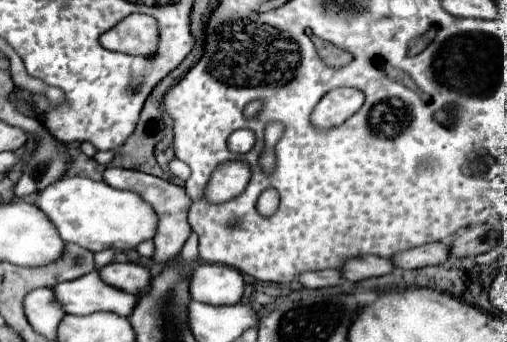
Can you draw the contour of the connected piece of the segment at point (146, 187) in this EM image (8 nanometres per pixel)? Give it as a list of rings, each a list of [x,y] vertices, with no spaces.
[[[108,167],[104,171],[104,181],[110,185],[110,187],[116,187],[116,189],[126,189],[126,191],[134,191],[138,195],[142,195],[156,211],[158,215],[158,231],[156,231],[156,237],[154,237],[154,243],[156,243],[156,253],[154,253],[154,261],[156,263],[168,263],[172,261],[178,251],[182,249],[182,245],[186,243],[188,235],[190,235],[190,225],[188,225],[188,209],[192,205],[192,199],[186,195],[184,187],[178,187],[170,181],[164,181],[160,177],[154,177],[154,175],[146,175],[146,173],[138,173],[138,171],[130,171],[130,169],[116,169],[116,167]]]

